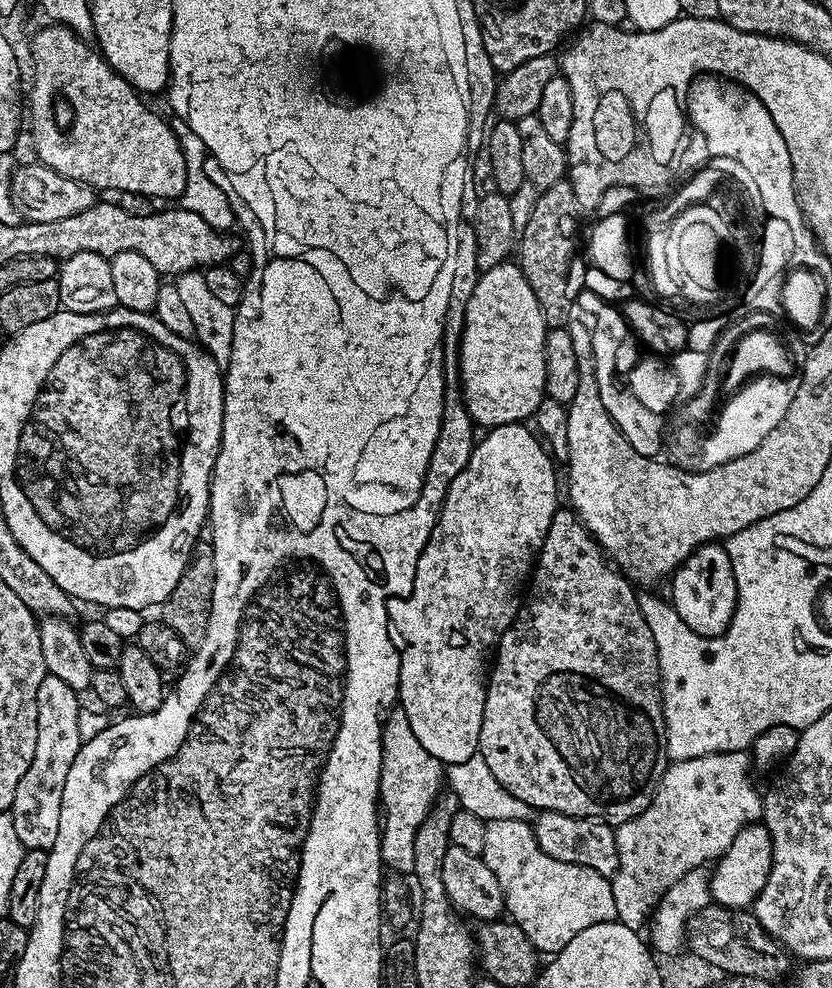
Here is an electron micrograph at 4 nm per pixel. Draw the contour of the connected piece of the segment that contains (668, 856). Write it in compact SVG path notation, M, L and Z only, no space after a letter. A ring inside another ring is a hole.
M747 751L719 752L718 754L706 754L702 758L690 758L689 760L678 760L669 763L668 769L664 772L662 782L656 791L656 797L652 799L650 806L646 806L646 810L642 814L630 818L625 824L621 824L616 828L618 870L615 876L611 877L611 884L614 892L614 903L617 907L615 919L619 923L625 924L628 928L643 929L643 924L645 927L646 921L651 917L656 905L660 903L660 898L664 895L665 890L670 886L674 886L674 882L678 882L678 878L682 878L682 874L690 874L690 870L704 868L719 860L727 848L734 842L734 838L738 838L738 834L748 824L755 824L763 817L764 801L762 799L762 792L761 789L758 790L752 785L752 772L754 773L754 765Z

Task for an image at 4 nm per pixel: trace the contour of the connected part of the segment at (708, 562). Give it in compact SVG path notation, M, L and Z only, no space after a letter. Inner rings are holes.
M723 543L703 544L694 549L670 577L672 596L670 603L676 611L676 619L690 632L699 636L721 636L734 618L738 590L734 582L734 570Z

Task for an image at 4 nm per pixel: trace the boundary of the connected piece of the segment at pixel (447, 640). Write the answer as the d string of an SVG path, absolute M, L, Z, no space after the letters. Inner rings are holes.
M521 422L487 429L476 449L469 451L464 469L447 481L448 492L440 504L436 525L416 563L412 592L397 599L390 612L395 635L404 639L400 652L399 707L410 718L414 738L445 766L466 762L466 758L477 755L490 653L499 644L500 635L516 621L526 581L558 507L557 465L541 437L528 426Z

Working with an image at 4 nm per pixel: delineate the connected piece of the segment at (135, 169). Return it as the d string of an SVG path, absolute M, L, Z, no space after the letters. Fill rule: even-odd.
M49 23L47 27L38 29L32 36L32 89L26 92L26 116L32 119L35 159L66 178L89 184L94 190L113 188L116 194L137 192L160 202L175 201L186 190L186 162L175 127L167 124L158 113L151 112L140 101L143 99L136 89L105 62L89 41L80 39L62 24ZM59 92L72 107L72 133L69 136L56 125L56 112L52 109Z

